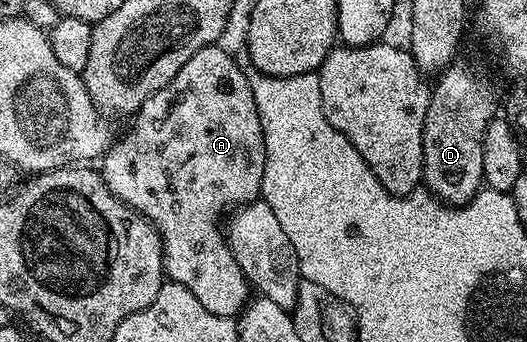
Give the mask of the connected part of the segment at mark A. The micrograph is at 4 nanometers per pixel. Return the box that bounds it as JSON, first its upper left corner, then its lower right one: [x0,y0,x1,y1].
[100,46,266,317]

